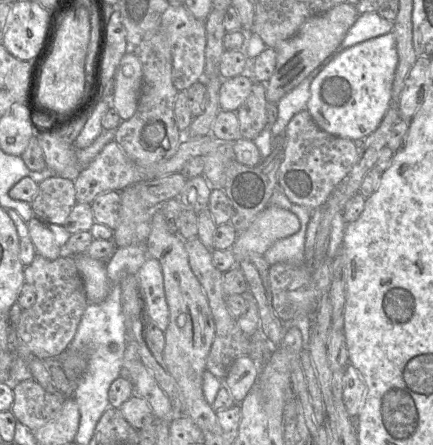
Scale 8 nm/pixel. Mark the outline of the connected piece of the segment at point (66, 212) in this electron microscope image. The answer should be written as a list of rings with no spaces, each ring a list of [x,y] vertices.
[[[52,176],[38,184],[37,193],[30,203],[34,216],[45,223],[63,226],[77,204],[74,180]]]

